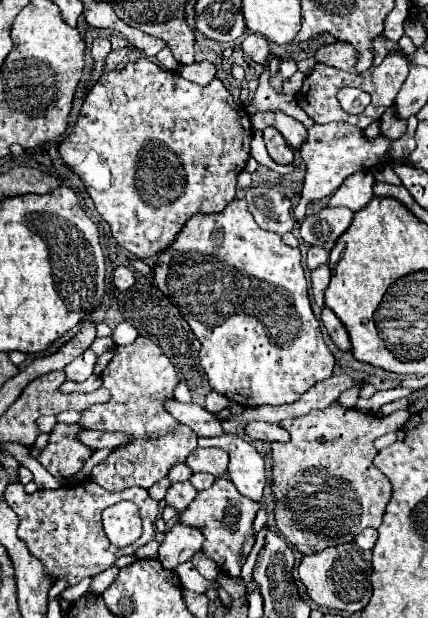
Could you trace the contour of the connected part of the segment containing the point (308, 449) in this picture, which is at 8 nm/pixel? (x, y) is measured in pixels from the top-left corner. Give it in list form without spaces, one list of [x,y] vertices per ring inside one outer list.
[[[333,402],[329,408],[325,410],[311,410],[307,416],[301,418],[289,418],[283,420],[283,428],[291,434],[291,440],[281,444],[281,442],[273,442],[273,496],[275,496],[275,518],[277,518],[277,528],[279,532],[285,536],[287,542],[291,542],[301,554],[317,554],[329,546],[339,546],[339,544],[347,544],[353,542],[355,536],[365,530],[365,528],[379,528],[383,514],[385,514],[385,506],[391,498],[391,482],[373,466],[373,458],[377,456],[377,450],[373,448],[375,438],[387,434],[387,432],[395,432],[399,430],[407,420],[409,420],[409,412],[407,410],[397,410],[389,416],[373,416],[373,414],[363,414],[363,412],[355,412],[351,408],[343,408],[339,402]]]

